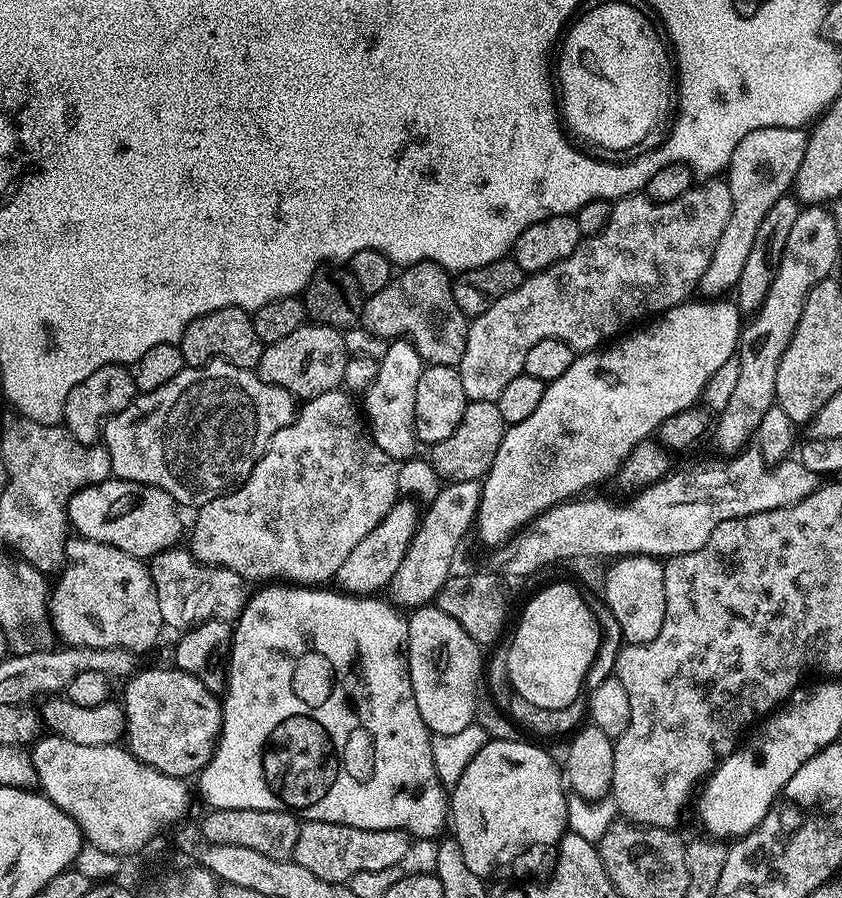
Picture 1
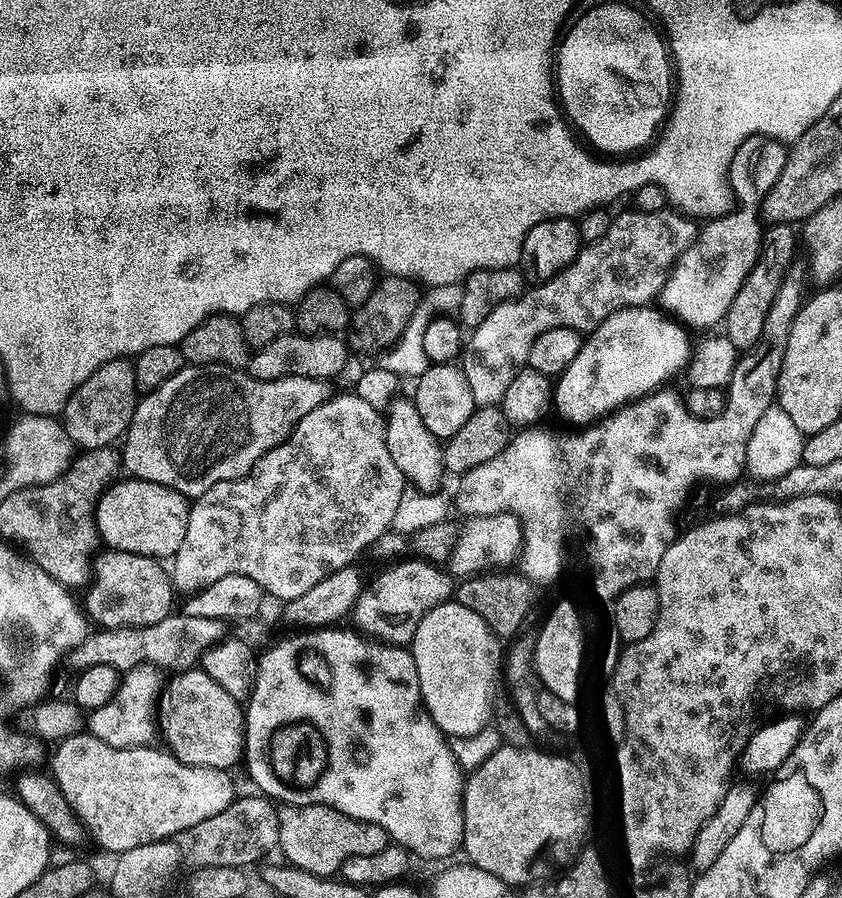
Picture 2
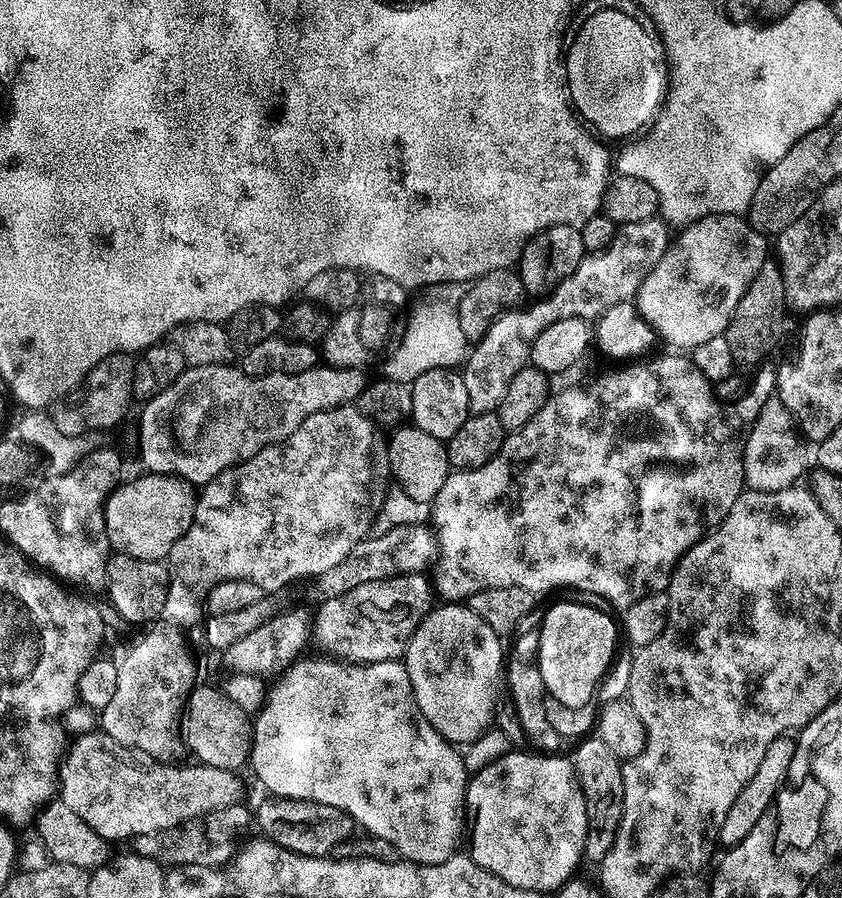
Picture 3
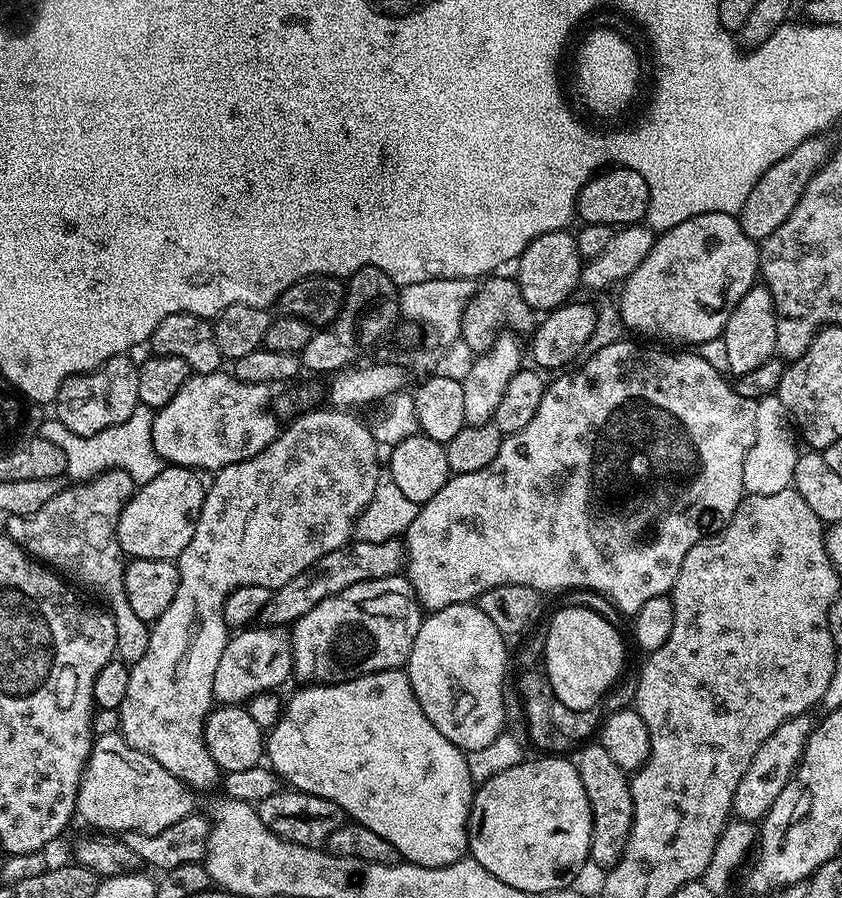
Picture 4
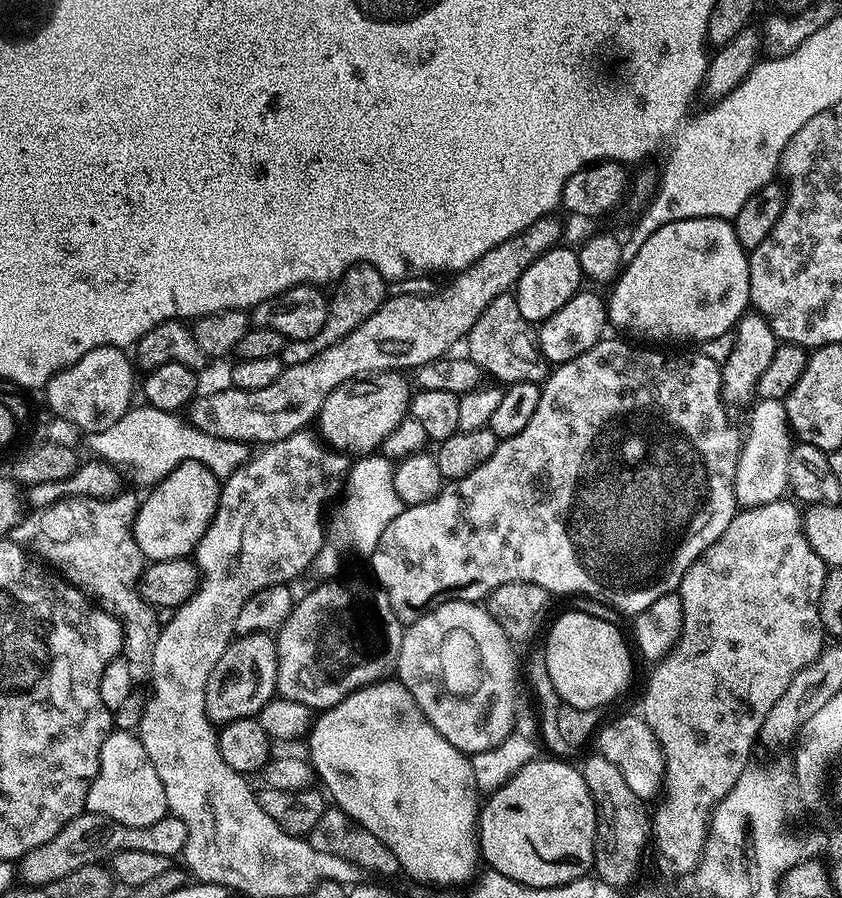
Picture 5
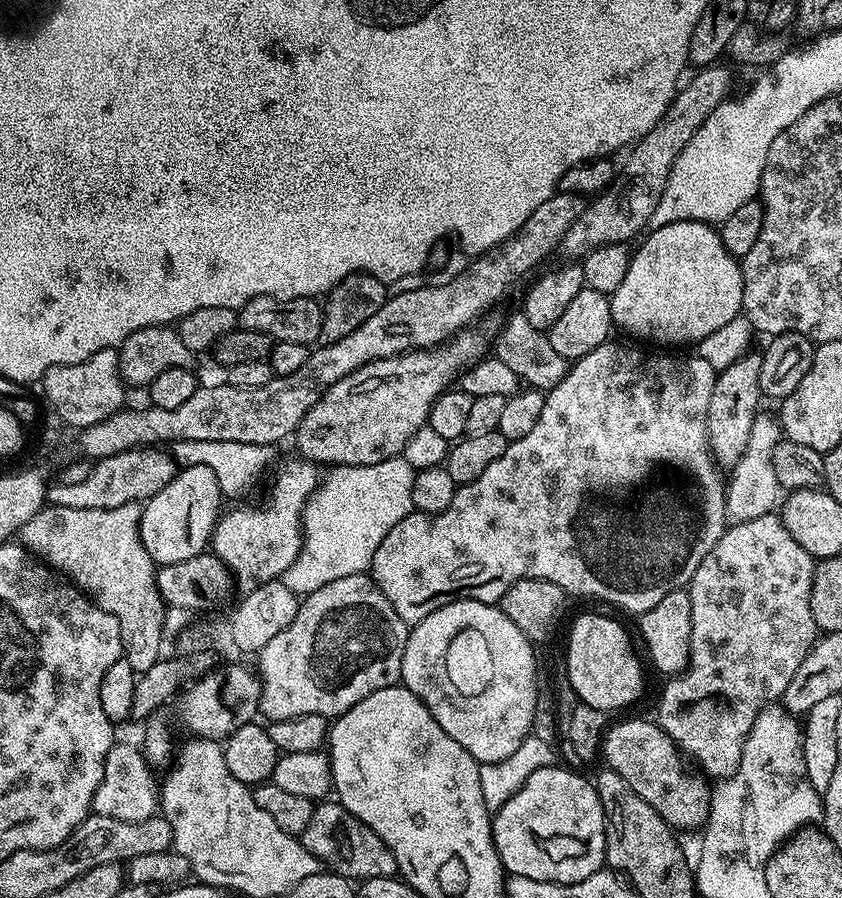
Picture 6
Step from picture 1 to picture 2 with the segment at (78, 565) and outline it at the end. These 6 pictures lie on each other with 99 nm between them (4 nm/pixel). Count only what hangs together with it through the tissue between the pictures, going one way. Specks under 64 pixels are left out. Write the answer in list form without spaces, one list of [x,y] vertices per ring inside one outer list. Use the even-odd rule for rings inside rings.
[[[104,550],[92,561],[90,583],[82,596],[87,615],[101,629],[154,626],[174,612],[174,581],[159,559],[142,554]]]

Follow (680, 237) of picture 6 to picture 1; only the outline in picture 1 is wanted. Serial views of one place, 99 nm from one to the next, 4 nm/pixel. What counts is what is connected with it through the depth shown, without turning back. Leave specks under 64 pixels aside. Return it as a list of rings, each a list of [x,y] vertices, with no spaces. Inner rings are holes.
[[[763,128],[746,134],[746,138],[734,146],[734,154],[726,169],[726,183],[732,199],[730,222],[726,222],[726,230],[722,230],[718,246],[714,246],[712,261],[698,283],[699,291],[704,291],[705,297],[720,298],[735,289],[738,278],[742,278],[742,269],[746,267],[746,258],[754,246],[762,218],[770,211],[770,206],[774,206],[778,198],[789,195],[795,185],[805,143],[805,137],[800,136],[797,129]]]

